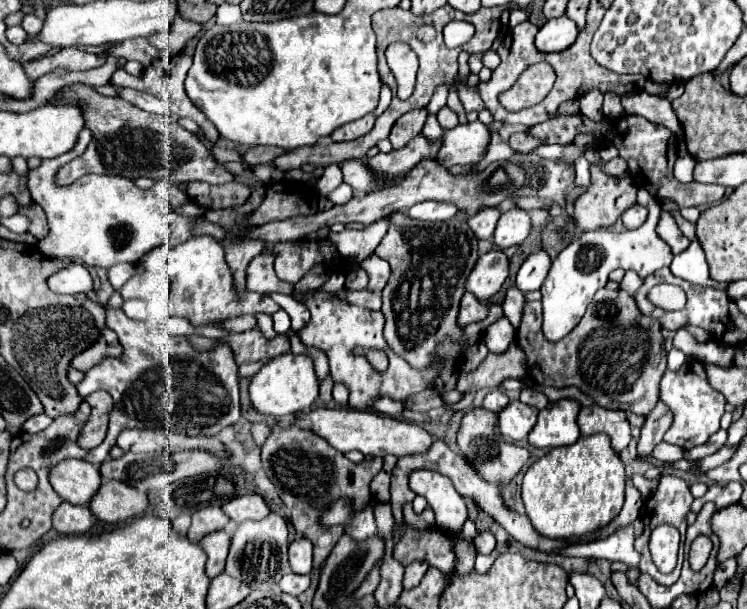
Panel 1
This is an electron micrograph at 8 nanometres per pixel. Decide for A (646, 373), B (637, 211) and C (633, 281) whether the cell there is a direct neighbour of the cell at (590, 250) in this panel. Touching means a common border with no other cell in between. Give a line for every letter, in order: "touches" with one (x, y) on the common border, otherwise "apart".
A: touches (573, 328)
B: touches (646, 217)
C: touches (636, 272)

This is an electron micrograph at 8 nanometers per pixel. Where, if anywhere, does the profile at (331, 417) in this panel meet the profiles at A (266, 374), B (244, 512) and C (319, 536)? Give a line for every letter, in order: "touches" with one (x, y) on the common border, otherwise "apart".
A: touches (307, 410)
B: apart
C: touches (327, 442)

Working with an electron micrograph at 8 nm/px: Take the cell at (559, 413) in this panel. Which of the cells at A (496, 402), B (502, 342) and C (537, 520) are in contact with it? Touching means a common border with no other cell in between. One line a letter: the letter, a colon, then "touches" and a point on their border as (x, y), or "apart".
A: apart
B: apart
C: touches (565, 445)

